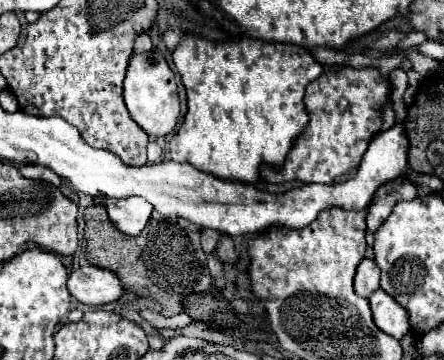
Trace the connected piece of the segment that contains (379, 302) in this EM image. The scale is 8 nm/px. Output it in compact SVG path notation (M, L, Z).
M376 290L370 298L370 310L374 316L374 324L386 332L388 336L394 336L396 340L400 340L404 334L408 334L410 324L408 324L408 314L404 308L400 308L400 304L392 298L386 296L386 292Z

